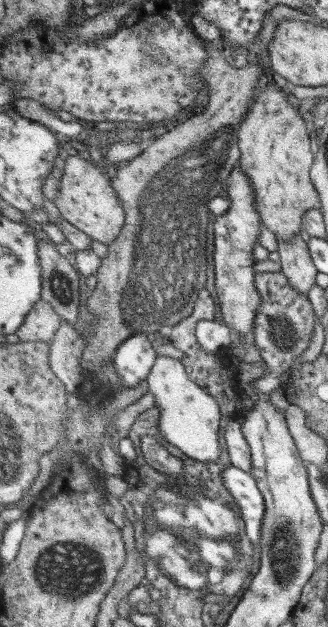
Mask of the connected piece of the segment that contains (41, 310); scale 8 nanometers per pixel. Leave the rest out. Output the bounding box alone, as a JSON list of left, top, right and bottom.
[17,299,63,342]

